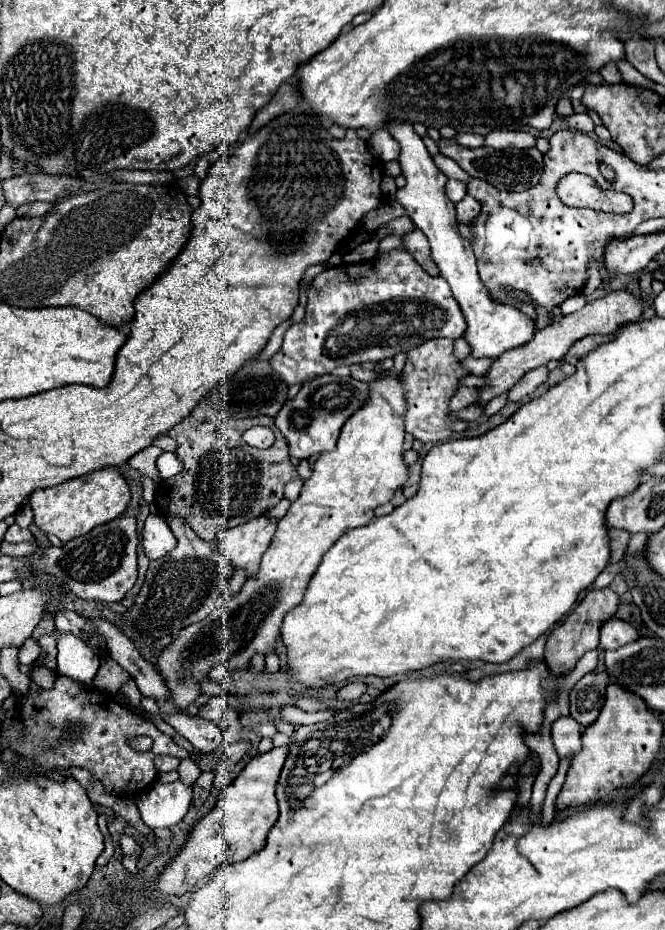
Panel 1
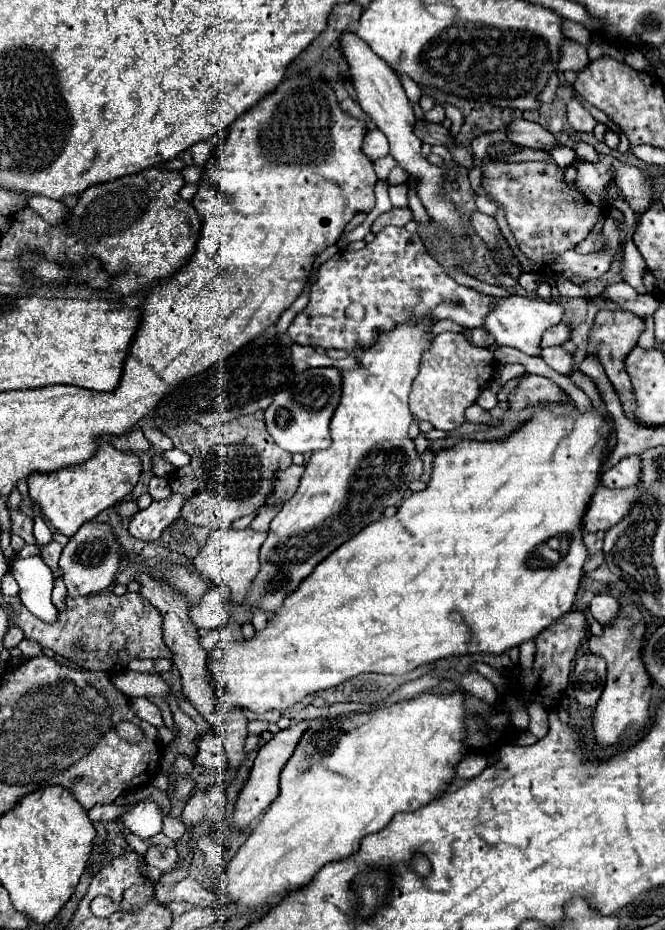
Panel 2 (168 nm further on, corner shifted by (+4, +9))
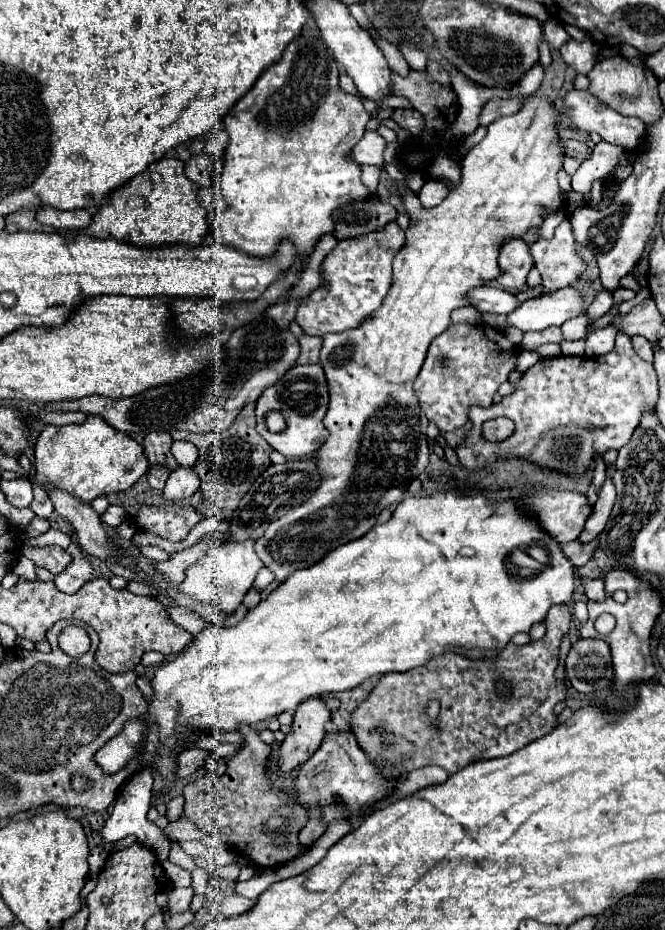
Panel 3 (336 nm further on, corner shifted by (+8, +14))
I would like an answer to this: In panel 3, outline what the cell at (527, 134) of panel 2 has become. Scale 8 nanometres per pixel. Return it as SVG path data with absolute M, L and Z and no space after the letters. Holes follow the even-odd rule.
M560 140L560 146L564 150L564 156L572 156L578 160L586 160L592 152L584 142L578 142L578 140Z

